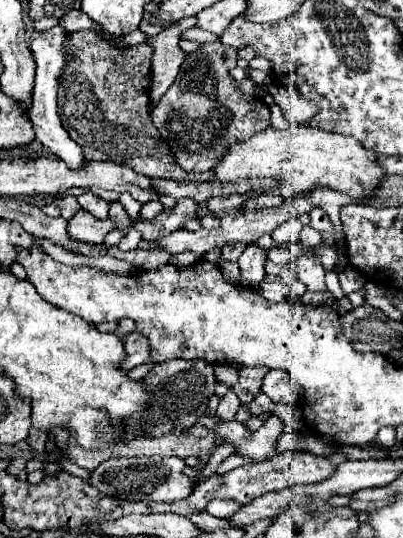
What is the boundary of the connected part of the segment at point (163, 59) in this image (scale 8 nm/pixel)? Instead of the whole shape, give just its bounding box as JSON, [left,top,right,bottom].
[149,17,195,103]

